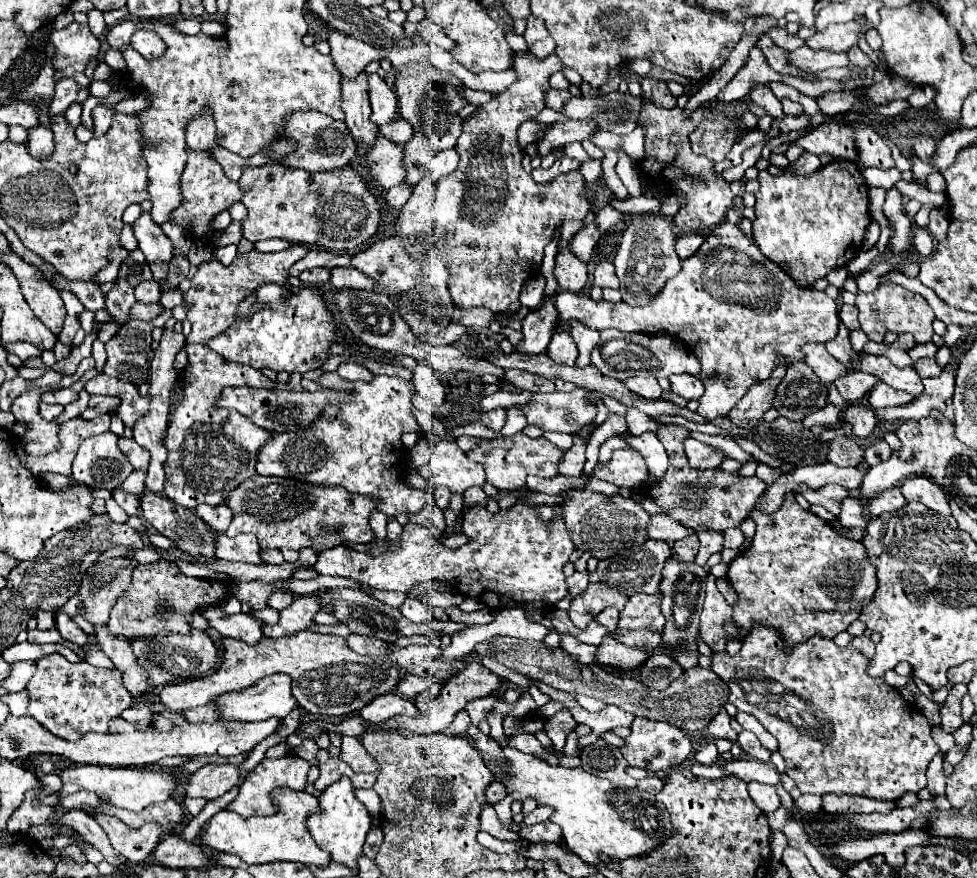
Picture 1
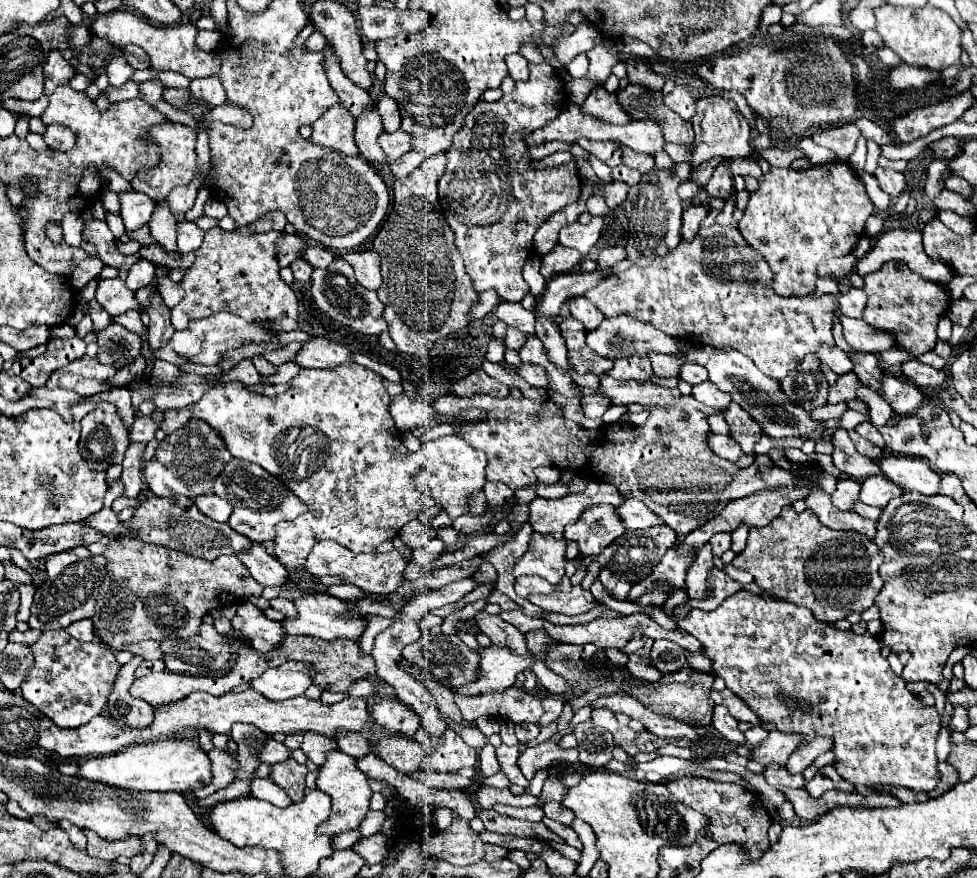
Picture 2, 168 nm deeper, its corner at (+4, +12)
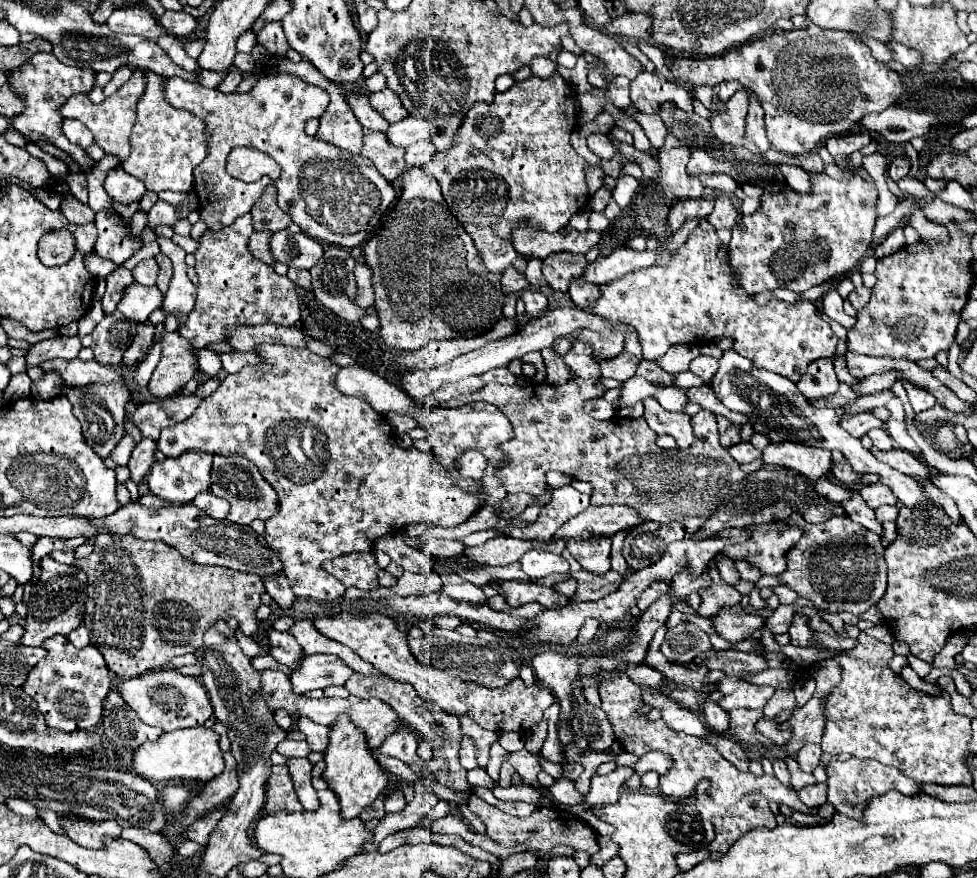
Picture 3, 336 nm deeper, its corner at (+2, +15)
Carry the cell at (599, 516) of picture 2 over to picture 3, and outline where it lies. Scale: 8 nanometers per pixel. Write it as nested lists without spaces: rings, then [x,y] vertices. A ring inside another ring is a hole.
[[[590,538],[590,540],[570,540],[570,554],[578,564],[594,574],[606,574],[610,570],[610,538]]]

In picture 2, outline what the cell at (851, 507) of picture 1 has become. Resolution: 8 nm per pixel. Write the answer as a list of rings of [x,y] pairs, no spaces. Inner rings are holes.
[[[854,501],[852,511],[856,511],[858,515],[862,515],[862,517],[866,517],[866,519],[872,519],[872,521],[878,521],[878,519],[880,519],[880,515],[882,515],[882,511],[880,511],[880,509],[870,507],[870,505],[862,503],[862,501]]]

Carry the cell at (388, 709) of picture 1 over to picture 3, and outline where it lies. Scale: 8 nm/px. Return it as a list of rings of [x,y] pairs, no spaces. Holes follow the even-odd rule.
[[[402,728],[394,736],[384,740],[384,744],[380,748],[380,754],[398,758],[408,766],[418,766],[420,758],[416,756],[416,746],[418,746],[418,736],[412,730]]]

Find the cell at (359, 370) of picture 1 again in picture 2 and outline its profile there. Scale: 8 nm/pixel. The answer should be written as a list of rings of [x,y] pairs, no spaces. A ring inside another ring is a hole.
[[[314,337],[310,343],[304,343],[302,351],[298,353],[298,357],[294,359],[300,367],[338,367],[338,365],[344,365],[352,359],[352,351],[346,349],[344,345],[340,343],[332,343],[324,337]]]

